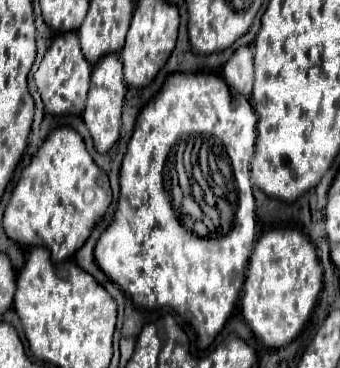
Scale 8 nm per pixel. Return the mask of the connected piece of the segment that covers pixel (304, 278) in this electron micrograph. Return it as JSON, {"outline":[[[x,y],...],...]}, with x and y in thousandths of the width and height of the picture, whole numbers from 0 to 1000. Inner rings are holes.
{"outline":[[[812,620],[753,658],[712,804],[712,859],[747,913],[788,946],[853,935],[912,870],[947,788],[947,723],[912,647],[865,620]]]}

